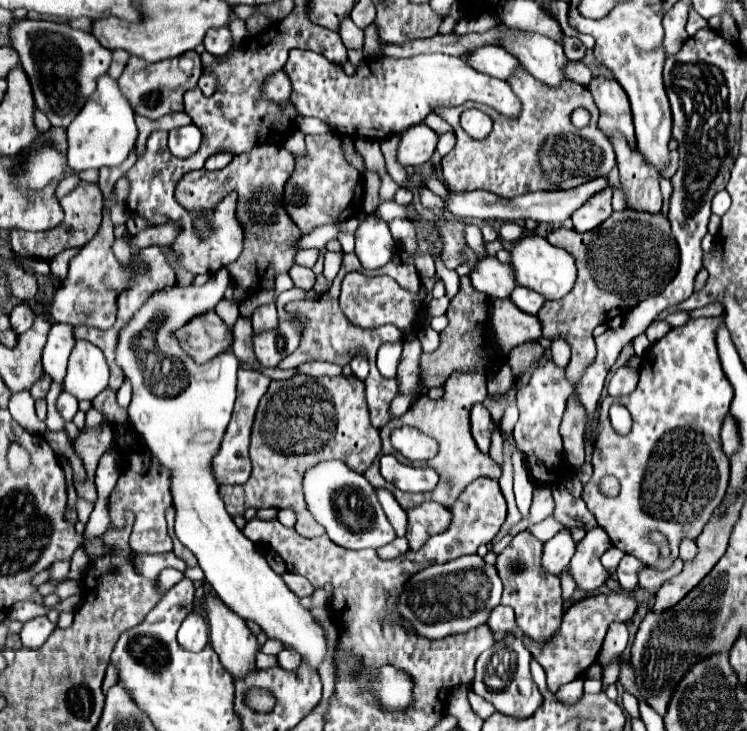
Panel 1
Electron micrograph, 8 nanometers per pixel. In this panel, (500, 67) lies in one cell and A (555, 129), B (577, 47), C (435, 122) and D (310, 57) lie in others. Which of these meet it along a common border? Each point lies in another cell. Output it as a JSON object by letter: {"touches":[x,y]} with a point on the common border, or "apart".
{"A":{"touches":[513,73]},"B":"apart","C":"apart","D":{"touches":[481,71]}}

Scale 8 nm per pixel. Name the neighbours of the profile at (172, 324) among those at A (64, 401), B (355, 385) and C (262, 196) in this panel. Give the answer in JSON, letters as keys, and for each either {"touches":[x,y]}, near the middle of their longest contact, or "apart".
{"A":"apart","B":{"touches":[224,503]},"C":{"touches":[228,272]}}

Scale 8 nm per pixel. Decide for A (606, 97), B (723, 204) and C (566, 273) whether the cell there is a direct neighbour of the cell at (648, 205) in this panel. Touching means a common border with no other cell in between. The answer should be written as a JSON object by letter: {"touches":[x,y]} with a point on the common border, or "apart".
{"A":{"touches":[624,138]},"B":"apart","C":"apart"}

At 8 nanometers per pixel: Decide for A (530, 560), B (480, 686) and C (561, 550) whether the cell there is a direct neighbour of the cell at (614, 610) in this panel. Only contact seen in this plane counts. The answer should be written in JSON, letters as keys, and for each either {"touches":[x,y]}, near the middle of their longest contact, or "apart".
{"A":{"touches":[553,636]},"B":{"touches":[527,648]},"C":"apart"}

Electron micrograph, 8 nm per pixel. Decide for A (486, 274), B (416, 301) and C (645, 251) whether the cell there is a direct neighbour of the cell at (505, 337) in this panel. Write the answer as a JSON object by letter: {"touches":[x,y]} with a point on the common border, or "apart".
{"A":{"touches":[501,298]},"B":"apart","C":{"touches":[540,324]}}

